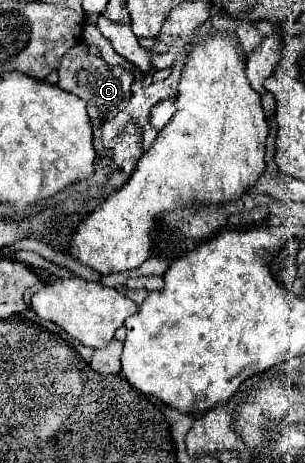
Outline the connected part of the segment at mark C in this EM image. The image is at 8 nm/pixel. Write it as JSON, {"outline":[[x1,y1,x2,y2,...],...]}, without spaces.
{"outline":[[79,43,75,45,73,49,69,49,57,69,59,73,59,81,57,85,63,89,63,91,69,91,81,99,85,99,87,103,87,113,91,119,99,119,99,121,105,121,113,115,117,115,119,111,123,111,129,103,129,97,131,97,131,83,133,83,133,75,123,69,123,67,113,67,109,69,109,65,97,57,97,55,91,55,87,51,87,45]]}

